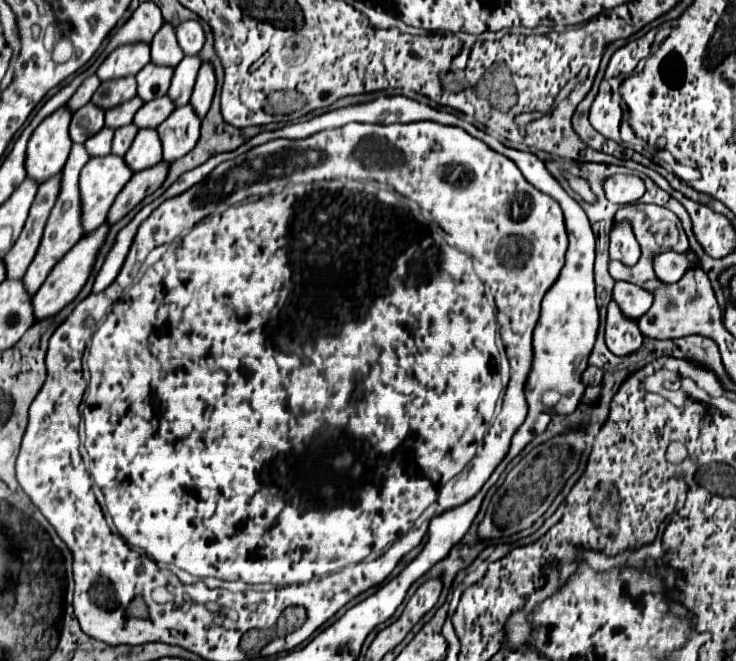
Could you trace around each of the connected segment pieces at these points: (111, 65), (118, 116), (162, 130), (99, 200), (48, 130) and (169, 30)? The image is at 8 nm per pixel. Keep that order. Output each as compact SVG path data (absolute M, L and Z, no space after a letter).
M148 43L122 45L104 59L104 63L98 67L96 75L100 77L100 81L136 75L148 61L150 61L150 45Z
M136 95L132 97L130 101L124 101L120 105L116 105L114 109L108 109L106 111L106 127L112 127L112 129L118 129L118 127L124 127L124 125L130 125L136 111L144 105L144 101Z
M188 103L184 107L178 107L158 127L158 133L162 137L164 161L172 163L194 149L194 145L200 137L200 117L196 115L194 107Z
M106 155L106 157L92 157L80 173L80 195L82 195L82 225L84 233L92 233L106 221L108 209L112 207L116 195L124 189L124 185L130 181L134 171L128 169L124 157L118 155Z
M62 105L36 127L28 141L28 177L34 177L36 181L46 181L46 177L60 173L72 147L68 135L70 119L72 111L68 109L68 105Z
M164 23L152 41L152 61L158 65L176 67L182 61L182 57L184 57L184 53L176 41L174 25Z

